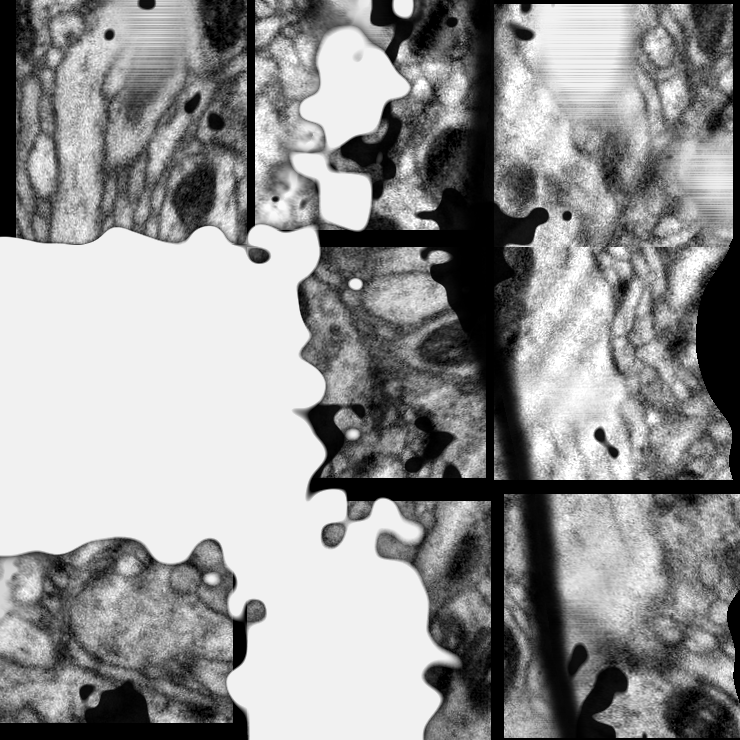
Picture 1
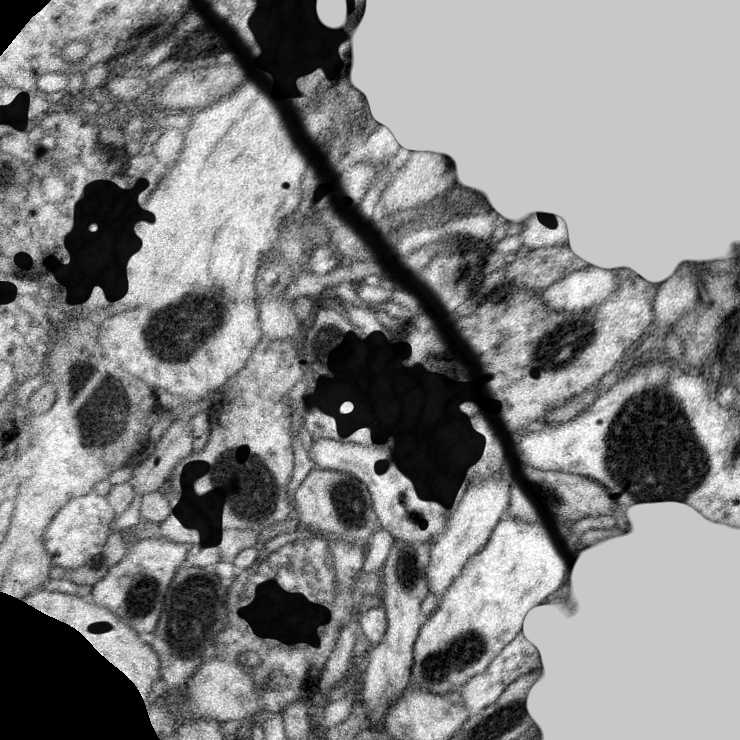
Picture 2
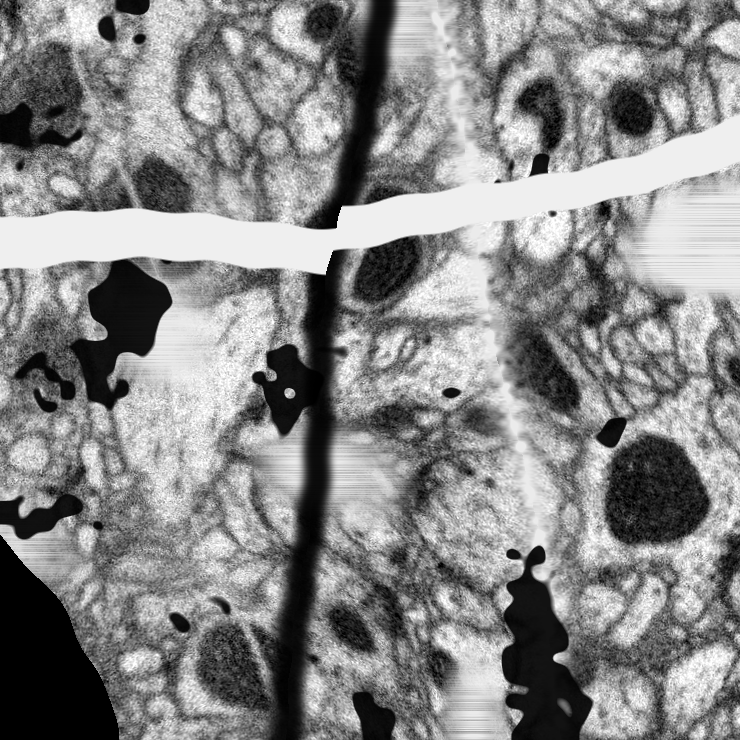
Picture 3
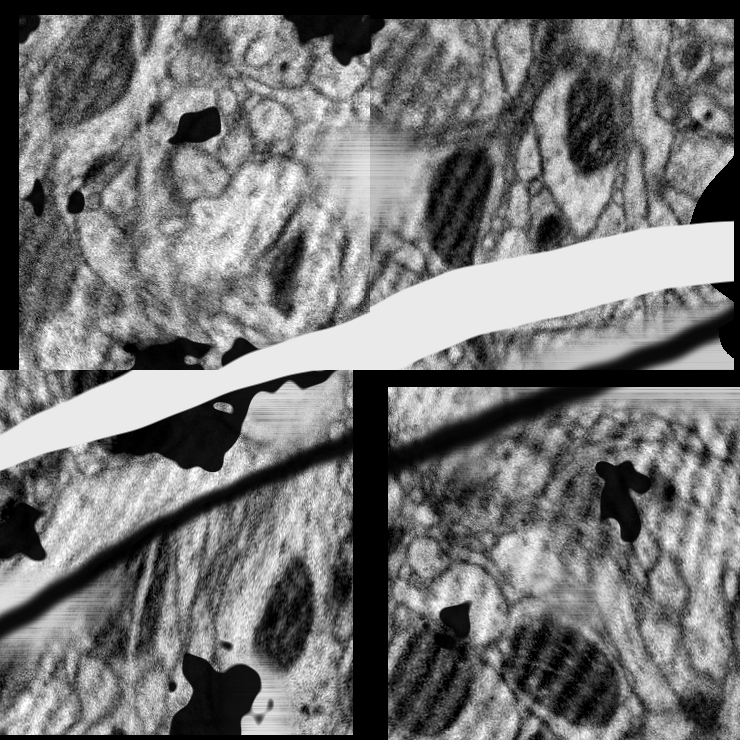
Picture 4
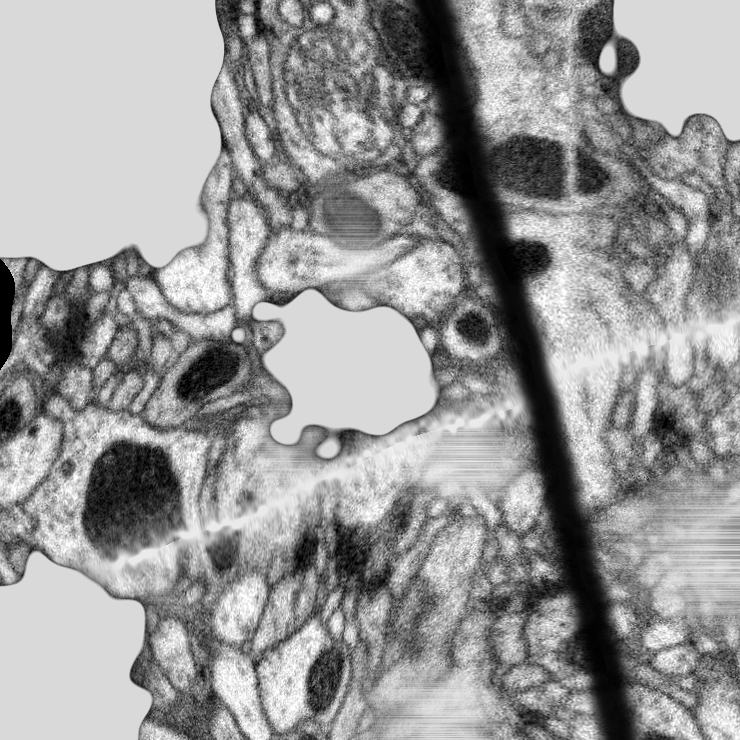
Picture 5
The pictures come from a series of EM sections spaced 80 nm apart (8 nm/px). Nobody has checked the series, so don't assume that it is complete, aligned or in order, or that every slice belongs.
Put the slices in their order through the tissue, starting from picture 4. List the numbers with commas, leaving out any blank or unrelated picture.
4, 3, 5, 2, 1

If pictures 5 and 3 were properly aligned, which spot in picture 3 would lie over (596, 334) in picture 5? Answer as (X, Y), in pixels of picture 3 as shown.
(156, 406)

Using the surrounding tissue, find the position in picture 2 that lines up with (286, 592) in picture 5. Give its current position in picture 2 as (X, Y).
(533, 283)

